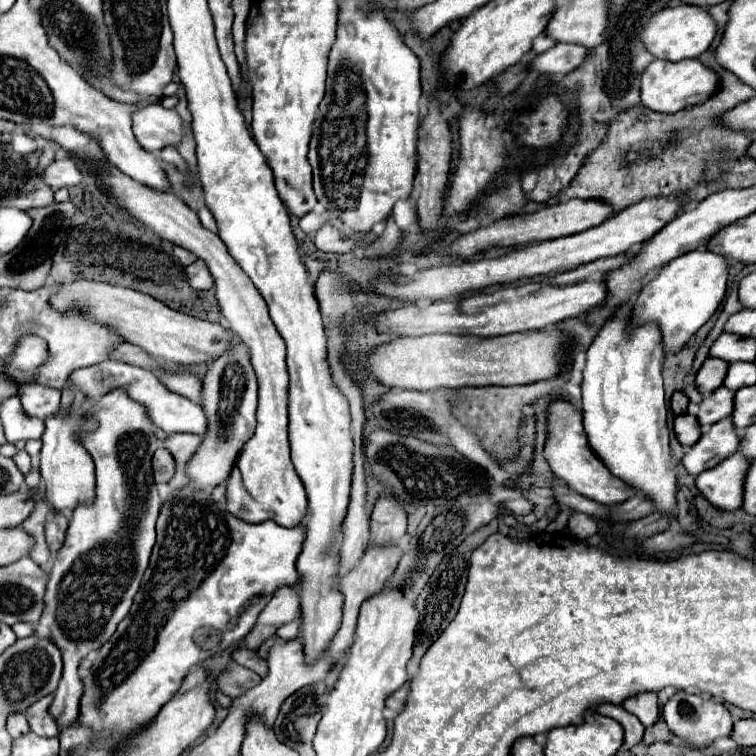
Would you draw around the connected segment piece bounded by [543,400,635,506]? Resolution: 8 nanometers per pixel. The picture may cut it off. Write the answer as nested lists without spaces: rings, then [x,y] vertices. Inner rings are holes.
[[[553,400],[547,408],[547,442],[543,448],[543,456],[559,480],[563,480],[569,488],[573,488],[581,496],[587,496],[589,500],[597,502],[599,498],[599,504],[611,506],[625,502],[629,496],[635,494],[635,490],[623,480],[615,478],[599,460],[599,456],[589,448],[587,434],[583,430],[583,414],[567,400]]]

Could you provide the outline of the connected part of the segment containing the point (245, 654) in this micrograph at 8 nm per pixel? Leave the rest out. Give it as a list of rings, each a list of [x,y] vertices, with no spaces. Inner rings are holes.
[[[239,648],[239,650],[235,650],[231,656],[233,656],[233,660],[235,660],[237,664],[241,664],[241,666],[253,670],[253,672],[257,672],[259,676],[265,676],[265,674],[267,674],[267,662],[265,662],[255,650]]]

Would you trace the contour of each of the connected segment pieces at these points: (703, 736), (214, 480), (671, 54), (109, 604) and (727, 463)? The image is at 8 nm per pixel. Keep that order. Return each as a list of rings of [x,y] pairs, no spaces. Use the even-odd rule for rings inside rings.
[[[675,692],[667,704],[663,706],[663,718],[669,726],[669,730],[673,734],[677,734],[679,738],[683,738],[683,742],[691,744],[693,748],[703,748],[709,746],[715,738],[721,736],[729,736],[733,730],[733,722],[731,722],[731,714],[729,710],[721,704],[721,702],[713,702],[713,700],[703,700],[697,694],[687,694],[687,692]]]
[[[243,342],[237,344],[237,348],[233,348],[229,354],[209,364],[209,370],[203,378],[201,406],[207,416],[207,432],[195,456],[191,456],[187,462],[185,474],[195,490],[213,490],[227,482],[239,450],[255,432],[257,378],[249,362],[249,350]]]
[[[679,4],[675,8],[663,8],[661,12],[657,12],[649,20],[649,24],[645,24],[645,28],[641,30],[641,42],[655,58],[679,62],[685,58],[699,58],[711,46],[715,34],[717,34],[715,20],[709,16],[705,8]]]
[[[119,388],[99,398],[85,416],[97,422],[97,428],[93,432],[81,436],[85,450],[95,462],[95,500],[91,504],[79,504],[73,510],[65,542],[57,552],[55,564],[49,574],[45,610],[35,628],[35,634],[39,638],[53,640],[53,644],[57,644],[57,648],[63,654],[63,678],[51,704],[51,714],[57,718],[59,730],[69,726],[79,716],[79,700],[83,692],[83,684],[77,674],[79,662],[91,650],[101,648],[101,644],[105,644],[113,636],[117,624],[129,614],[133,596],[137,594],[143,572],[149,564],[149,556],[155,544],[155,522],[161,510],[161,500],[155,488],[155,480],[151,476],[151,458],[155,452],[155,426],[149,420],[145,408],[133,402]]]
[[[735,452],[715,468],[709,468],[697,476],[699,492],[719,510],[737,510],[743,502],[743,480],[749,468],[749,460]]]

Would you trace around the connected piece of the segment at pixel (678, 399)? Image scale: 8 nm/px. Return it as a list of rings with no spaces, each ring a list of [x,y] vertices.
[[[675,391],[670,400],[670,408],[674,415],[685,414],[687,412],[687,396],[682,391]]]

